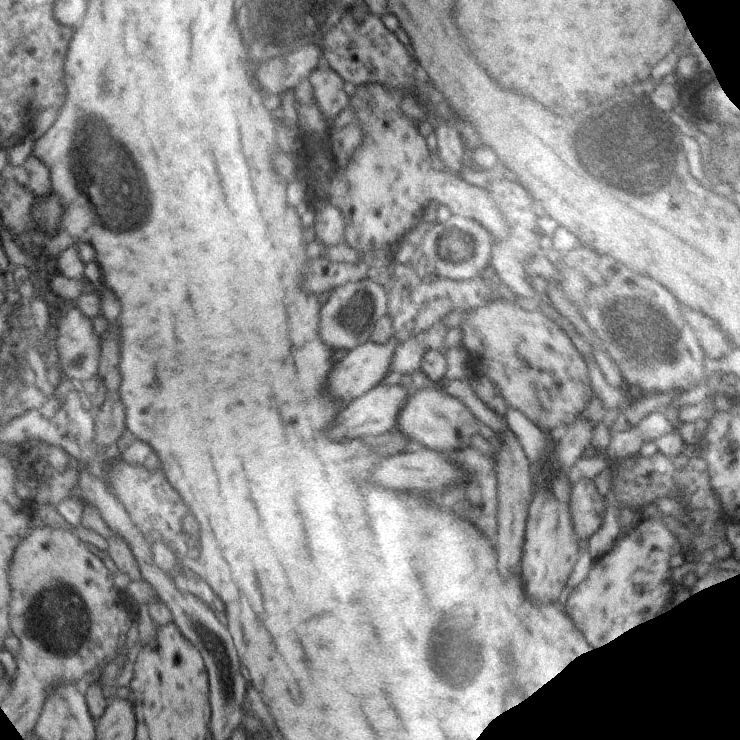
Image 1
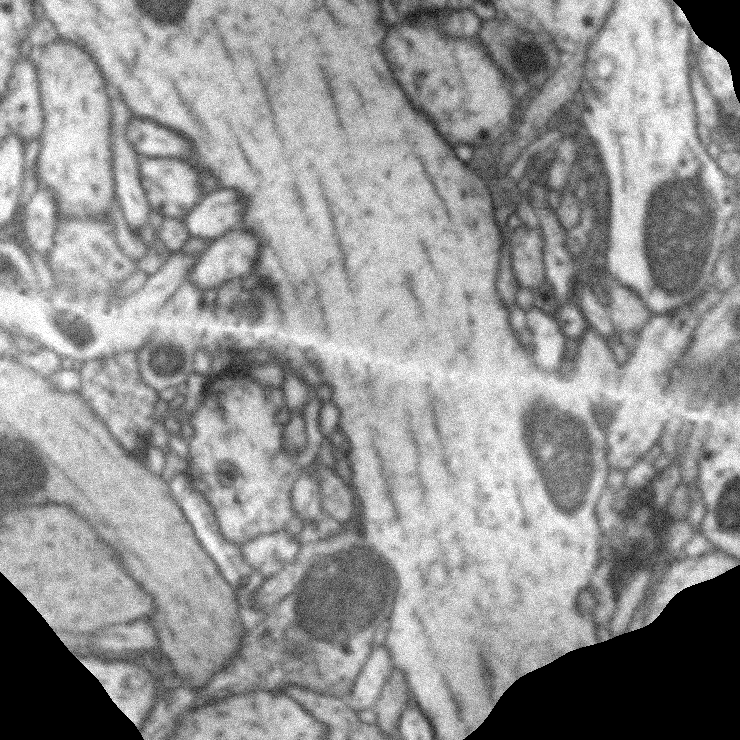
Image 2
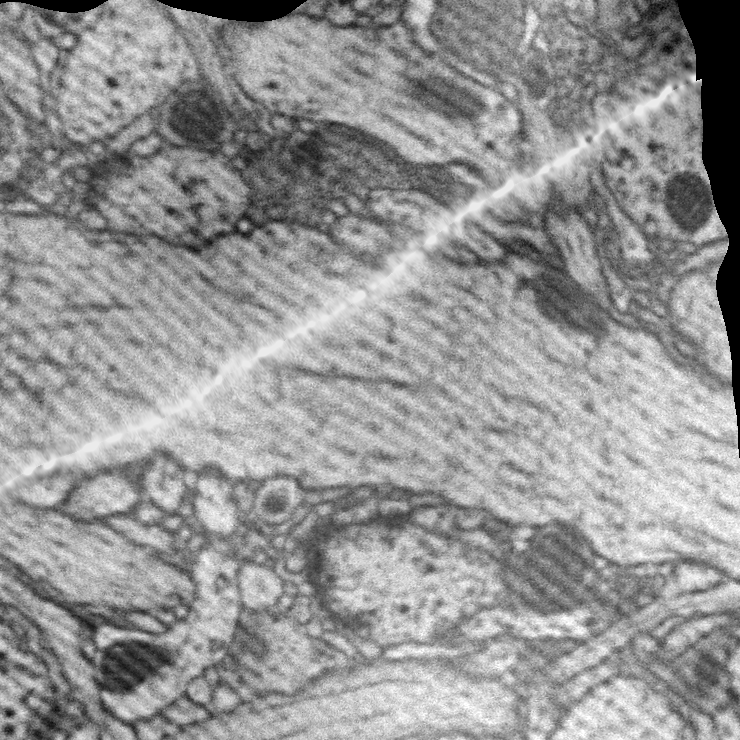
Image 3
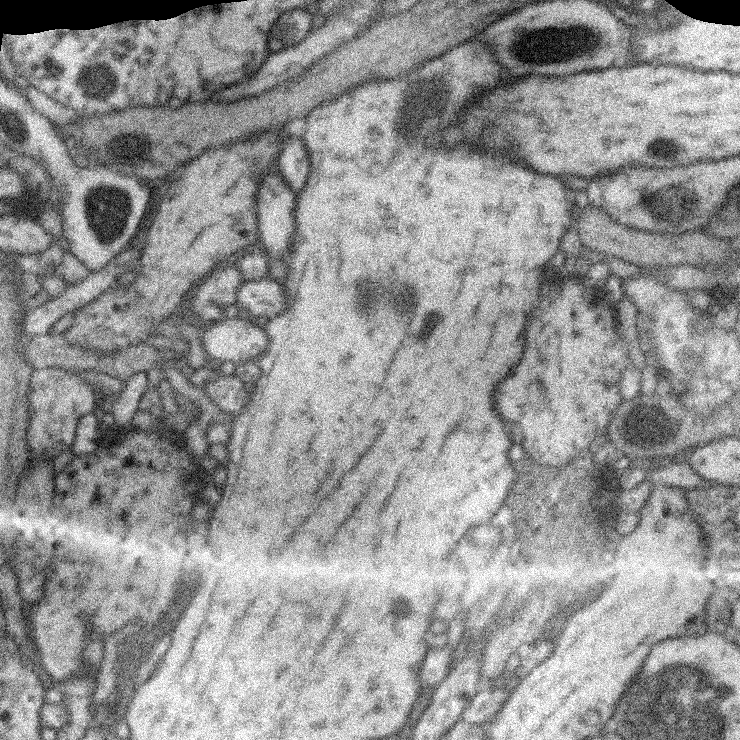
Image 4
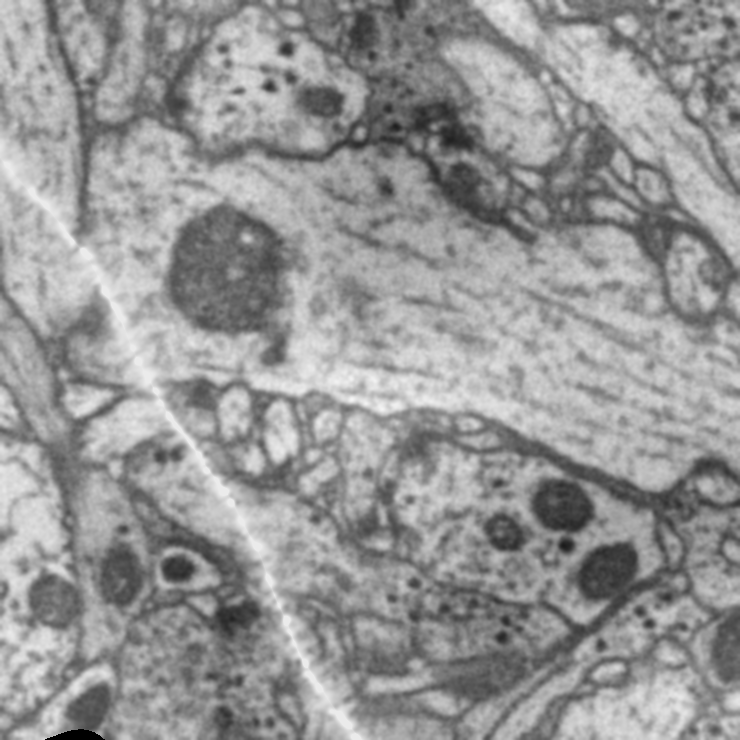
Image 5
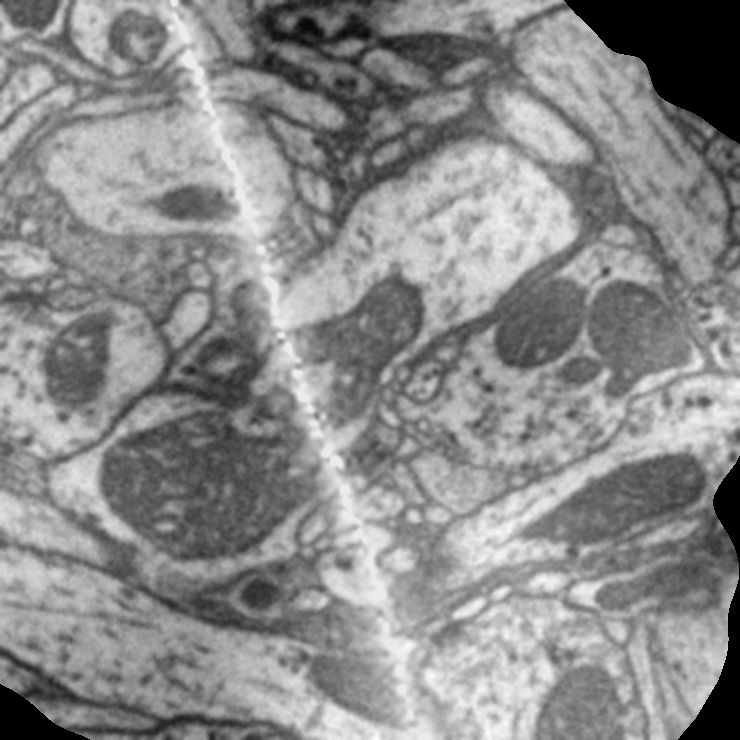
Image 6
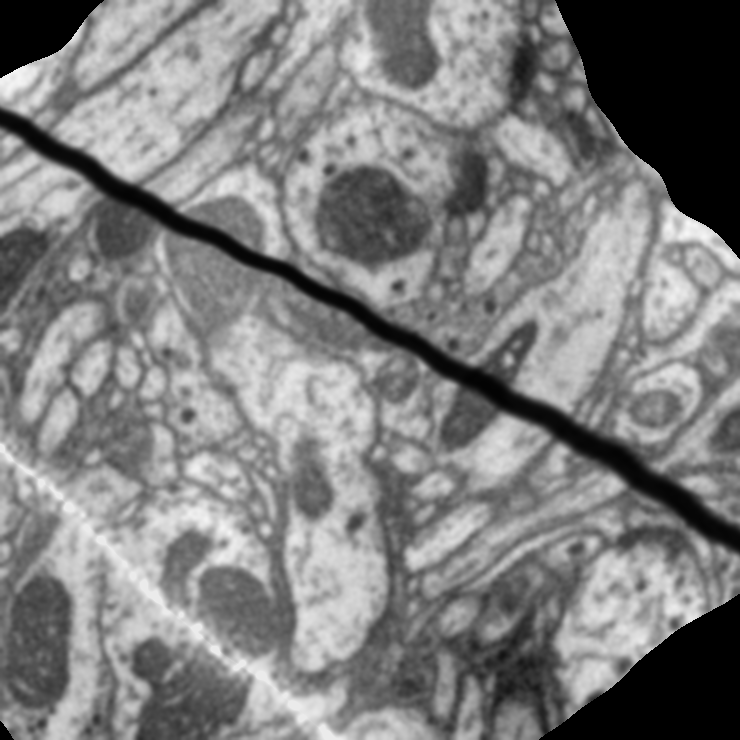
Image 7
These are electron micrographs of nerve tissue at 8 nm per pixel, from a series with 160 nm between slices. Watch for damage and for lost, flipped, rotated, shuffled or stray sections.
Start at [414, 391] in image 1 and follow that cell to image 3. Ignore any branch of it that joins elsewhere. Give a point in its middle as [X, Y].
[113, 493]

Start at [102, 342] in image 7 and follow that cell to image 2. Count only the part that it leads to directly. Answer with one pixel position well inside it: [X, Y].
[234, 255]

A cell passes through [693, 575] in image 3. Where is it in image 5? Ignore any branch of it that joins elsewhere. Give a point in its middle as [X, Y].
[716, 487]

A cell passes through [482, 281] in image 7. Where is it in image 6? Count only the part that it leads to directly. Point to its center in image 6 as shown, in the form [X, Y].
[14, 256]

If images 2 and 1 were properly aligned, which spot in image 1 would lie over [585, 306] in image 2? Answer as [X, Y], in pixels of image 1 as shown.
[34, 293]

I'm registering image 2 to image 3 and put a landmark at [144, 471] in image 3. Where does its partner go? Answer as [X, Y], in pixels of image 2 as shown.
[195, 198]

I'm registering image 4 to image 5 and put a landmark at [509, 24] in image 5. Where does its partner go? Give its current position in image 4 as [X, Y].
[617, 614]

